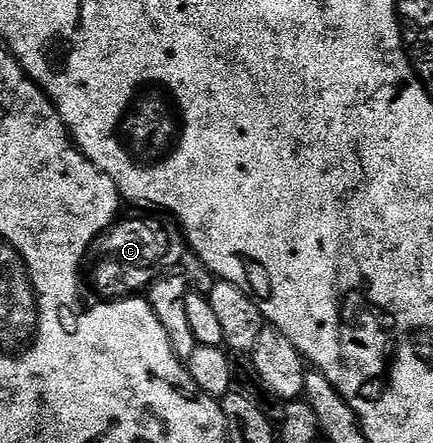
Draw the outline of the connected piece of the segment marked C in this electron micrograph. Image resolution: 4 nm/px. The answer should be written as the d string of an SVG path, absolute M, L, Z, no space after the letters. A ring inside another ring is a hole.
M132 204L121 209L105 230L97 236L95 246L89 247L82 263L82 274L90 285L96 289L96 298L100 300L119 300L135 295L152 285L158 278L175 271L183 263L186 253L184 231L173 215L158 206Z

